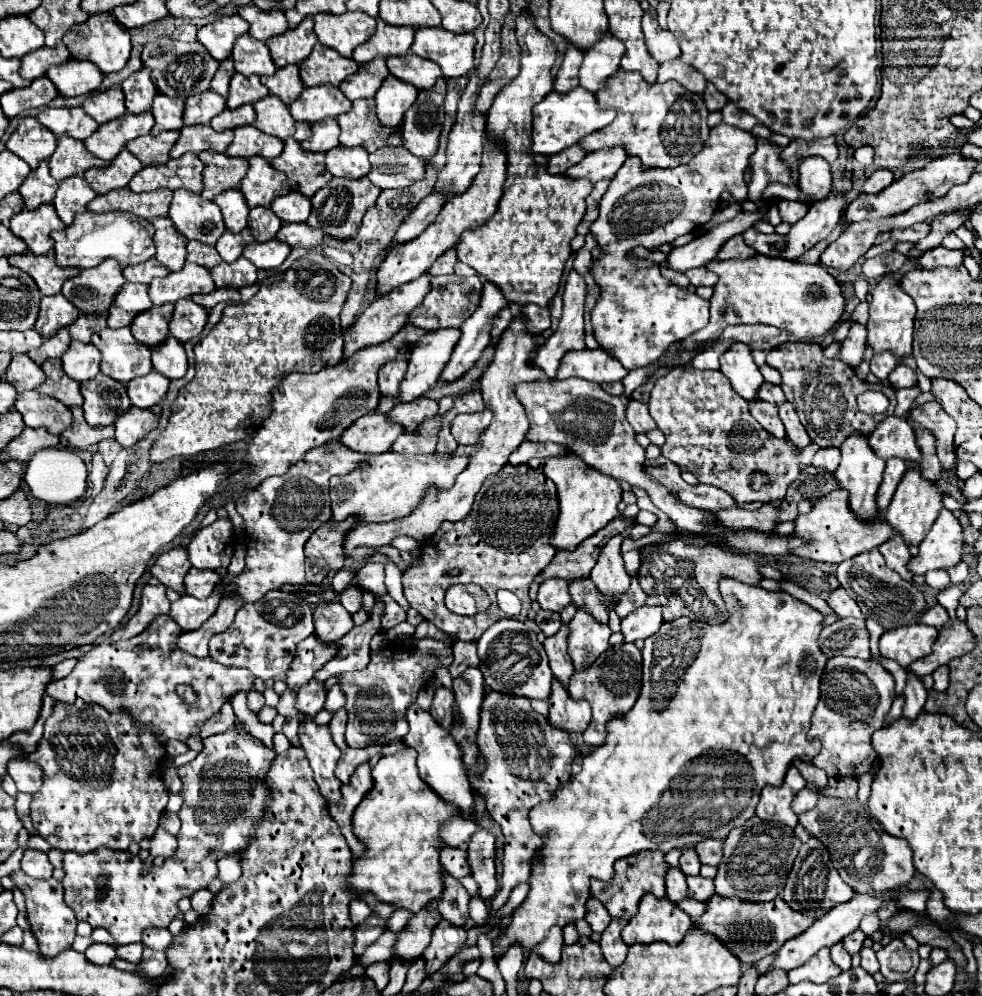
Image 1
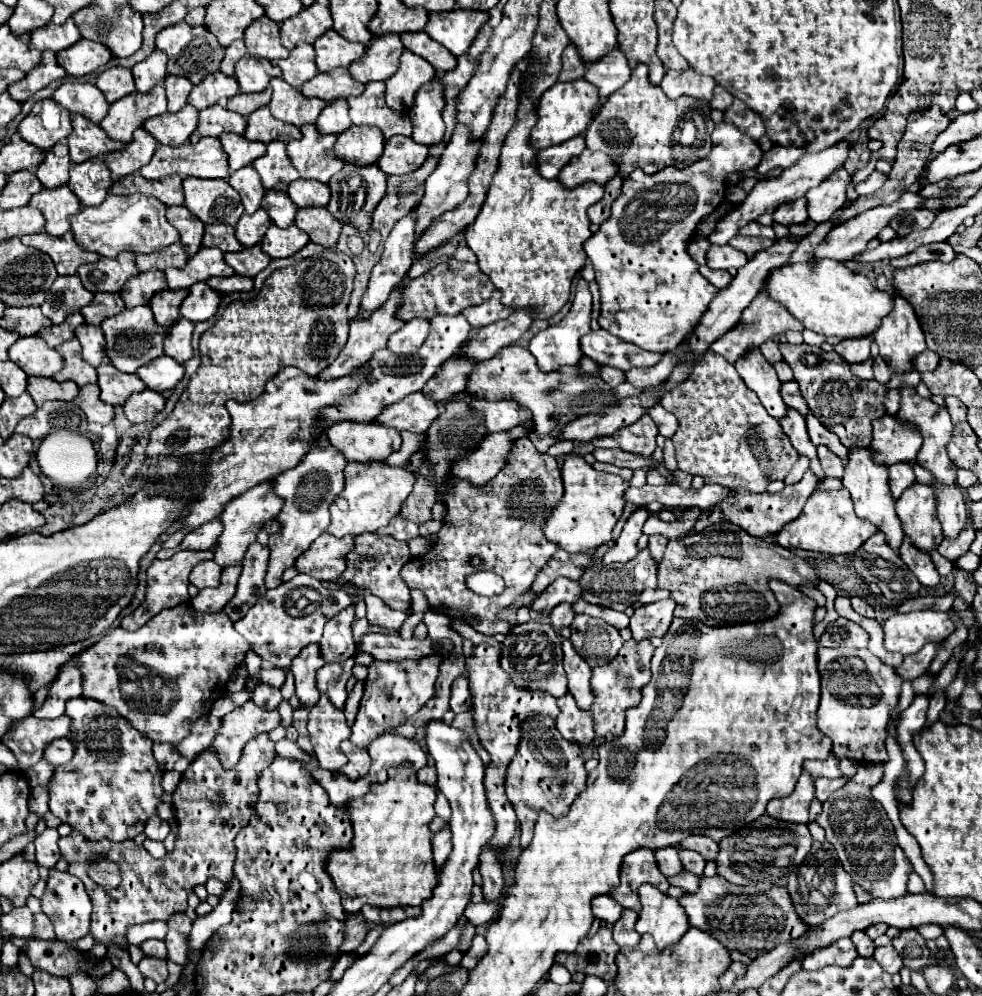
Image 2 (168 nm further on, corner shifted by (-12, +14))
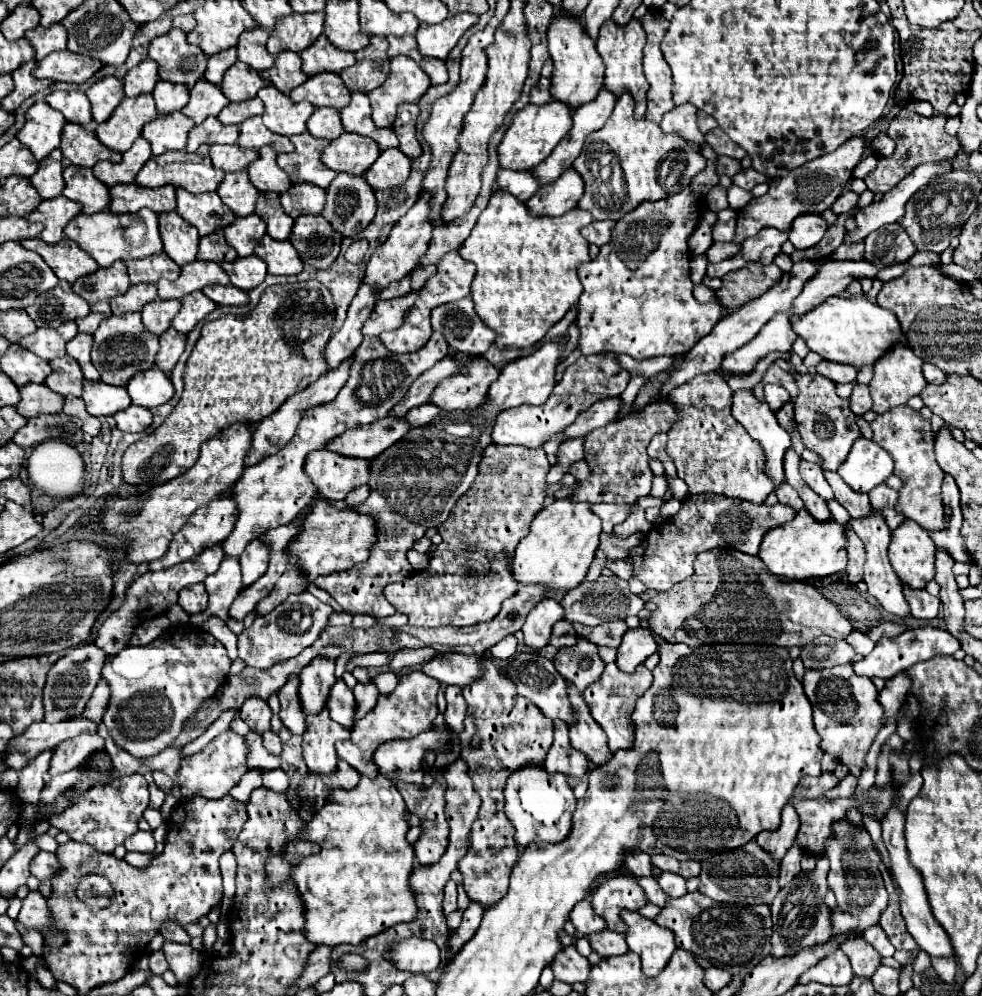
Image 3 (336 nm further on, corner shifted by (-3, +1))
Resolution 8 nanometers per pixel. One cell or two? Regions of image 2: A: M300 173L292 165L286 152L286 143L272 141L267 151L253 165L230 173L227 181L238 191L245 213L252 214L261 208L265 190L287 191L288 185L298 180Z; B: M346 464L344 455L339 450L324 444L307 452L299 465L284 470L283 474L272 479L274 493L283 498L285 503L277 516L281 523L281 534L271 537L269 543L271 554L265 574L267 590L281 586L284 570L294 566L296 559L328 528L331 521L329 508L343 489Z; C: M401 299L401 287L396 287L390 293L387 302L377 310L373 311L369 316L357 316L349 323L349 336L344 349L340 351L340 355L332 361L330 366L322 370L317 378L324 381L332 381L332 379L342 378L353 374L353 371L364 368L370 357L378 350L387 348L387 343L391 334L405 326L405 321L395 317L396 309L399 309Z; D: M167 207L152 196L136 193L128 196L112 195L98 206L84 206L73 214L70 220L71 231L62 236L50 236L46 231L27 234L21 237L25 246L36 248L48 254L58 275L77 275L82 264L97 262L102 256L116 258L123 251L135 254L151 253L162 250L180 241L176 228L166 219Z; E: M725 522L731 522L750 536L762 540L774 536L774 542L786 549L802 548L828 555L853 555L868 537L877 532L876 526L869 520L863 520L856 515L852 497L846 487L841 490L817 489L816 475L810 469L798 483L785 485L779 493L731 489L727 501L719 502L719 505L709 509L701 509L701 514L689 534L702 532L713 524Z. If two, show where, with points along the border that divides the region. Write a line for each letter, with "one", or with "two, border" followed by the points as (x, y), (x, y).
A: two, border (253, 164), (260, 178), (261, 185), (265, 189)
B: one
C: one
D: two, border (71, 231), (74, 240), (81, 247), (93, 250), (100, 257)
E: two, border (816, 488), (807, 498), (799, 514), (784, 525), (774, 536)

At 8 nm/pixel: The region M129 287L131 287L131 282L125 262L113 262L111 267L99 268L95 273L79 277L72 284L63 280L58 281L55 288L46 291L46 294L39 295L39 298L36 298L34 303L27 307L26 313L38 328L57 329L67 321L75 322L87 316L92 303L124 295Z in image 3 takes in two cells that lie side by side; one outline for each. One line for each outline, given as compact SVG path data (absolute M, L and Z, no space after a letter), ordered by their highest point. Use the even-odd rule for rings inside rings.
M113 262L111 267L99 268L95 273L79 277L72 283L72 290L89 303L110 300L127 293L131 282L125 262Z
M60 280L55 288L39 295L26 313L38 328L57 329L67 321L75 322L87 316L89 310L89 303L72 290L72 284Z

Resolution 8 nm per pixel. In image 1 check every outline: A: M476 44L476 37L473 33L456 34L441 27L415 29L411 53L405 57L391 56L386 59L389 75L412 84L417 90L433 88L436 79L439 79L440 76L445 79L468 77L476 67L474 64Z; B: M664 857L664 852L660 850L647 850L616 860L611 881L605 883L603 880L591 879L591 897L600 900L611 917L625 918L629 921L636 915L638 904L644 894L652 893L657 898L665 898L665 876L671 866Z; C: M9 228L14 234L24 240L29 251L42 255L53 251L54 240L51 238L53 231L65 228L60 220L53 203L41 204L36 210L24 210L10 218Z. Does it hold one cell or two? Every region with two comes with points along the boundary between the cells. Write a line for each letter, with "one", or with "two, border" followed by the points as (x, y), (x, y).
A: two, border (411, 53), (413, 52), (416, 55), (430, 59), (440, 68), (443, 75)
B: one
C: one

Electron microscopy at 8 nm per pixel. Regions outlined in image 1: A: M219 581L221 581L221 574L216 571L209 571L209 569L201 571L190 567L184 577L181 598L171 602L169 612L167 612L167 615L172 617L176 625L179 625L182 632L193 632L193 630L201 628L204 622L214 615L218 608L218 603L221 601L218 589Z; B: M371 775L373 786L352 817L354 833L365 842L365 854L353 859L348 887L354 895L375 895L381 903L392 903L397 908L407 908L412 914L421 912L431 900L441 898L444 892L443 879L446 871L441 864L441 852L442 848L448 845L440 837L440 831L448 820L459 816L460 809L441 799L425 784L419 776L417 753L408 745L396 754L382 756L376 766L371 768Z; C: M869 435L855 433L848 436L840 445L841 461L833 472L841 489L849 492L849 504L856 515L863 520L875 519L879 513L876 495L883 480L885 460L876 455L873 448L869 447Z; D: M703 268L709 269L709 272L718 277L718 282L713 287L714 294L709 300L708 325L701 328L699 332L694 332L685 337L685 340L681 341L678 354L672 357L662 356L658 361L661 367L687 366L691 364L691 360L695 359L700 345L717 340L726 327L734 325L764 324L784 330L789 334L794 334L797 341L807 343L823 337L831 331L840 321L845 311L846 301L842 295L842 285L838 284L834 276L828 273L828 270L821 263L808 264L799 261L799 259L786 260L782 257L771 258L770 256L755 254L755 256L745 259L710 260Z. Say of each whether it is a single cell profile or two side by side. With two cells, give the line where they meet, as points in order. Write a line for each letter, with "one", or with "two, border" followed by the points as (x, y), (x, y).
A: two, border (217, 587), (210, 595), (204, 598), (183, 593)
B: one
C: one
D: one

